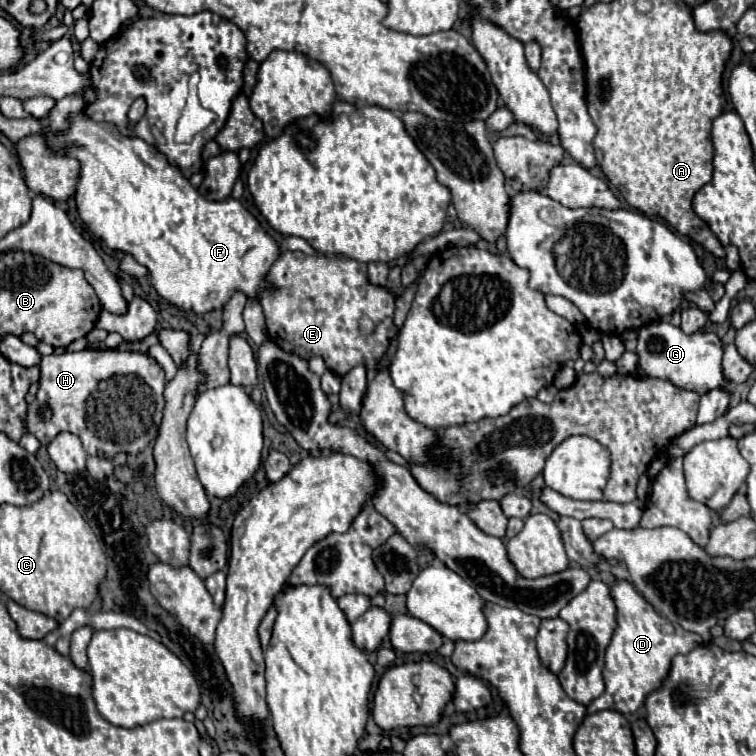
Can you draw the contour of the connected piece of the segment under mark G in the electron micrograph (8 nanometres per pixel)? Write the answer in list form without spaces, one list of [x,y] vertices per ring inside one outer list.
[[[655,321],[639,329],[637,357],[639,357],[639,367],[649,377],[667,379],[681,389],[697,391],[703,395],[715,387],[727,385],[723,377],[723,369],[721,369],[723,347],[721,347],[721,339],[715,333],[697,331],[693,335],[687,335],[679,327],[667,321]]]

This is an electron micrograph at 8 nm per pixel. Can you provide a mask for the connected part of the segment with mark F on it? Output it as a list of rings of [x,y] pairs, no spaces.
[[[77,113],[73,125],[61,133],[47,133],[47,143],[55,151],[63,149],[81,163],[81,177],[75,193],[77,211],[85,225],[101,237],[111,249],[131,253],[137,263],[151,271],[151,281],[157,293],[183,311],[207,313],[223,309],[233,293],[241,291],[249,299],[259,301],[261,293],[271,287],[267,273],[279,257],[277,241],[259,225],[240,200],[207,201],[197,189],[173,167],[155,147],[137,137],[123,137],[109,123],[95,123],[83,113]]]

